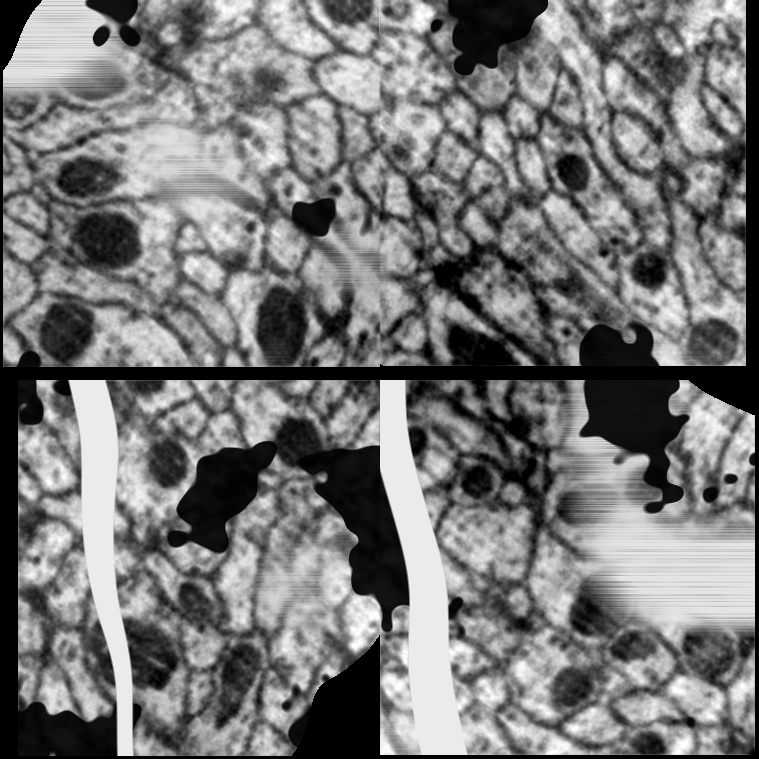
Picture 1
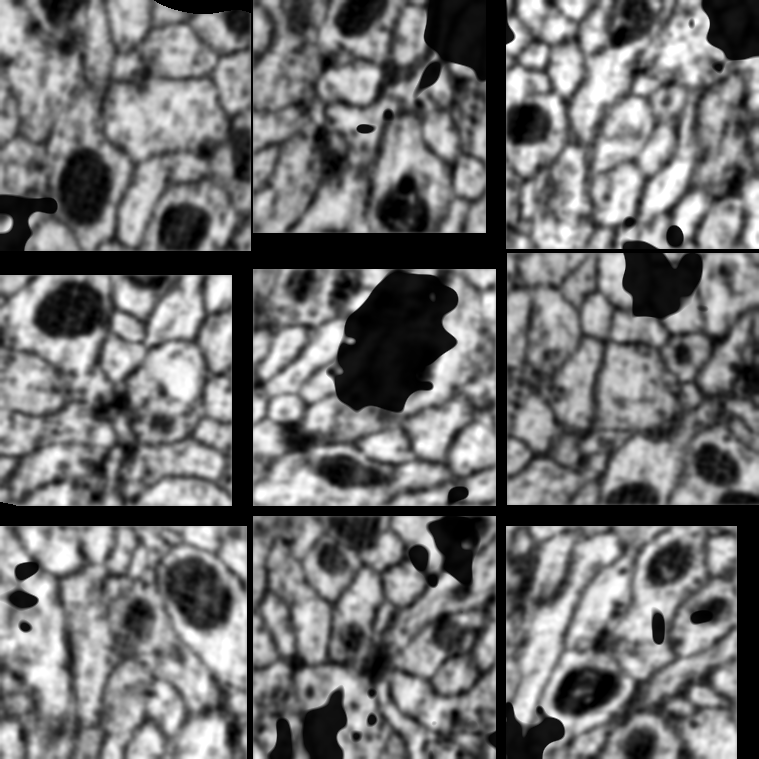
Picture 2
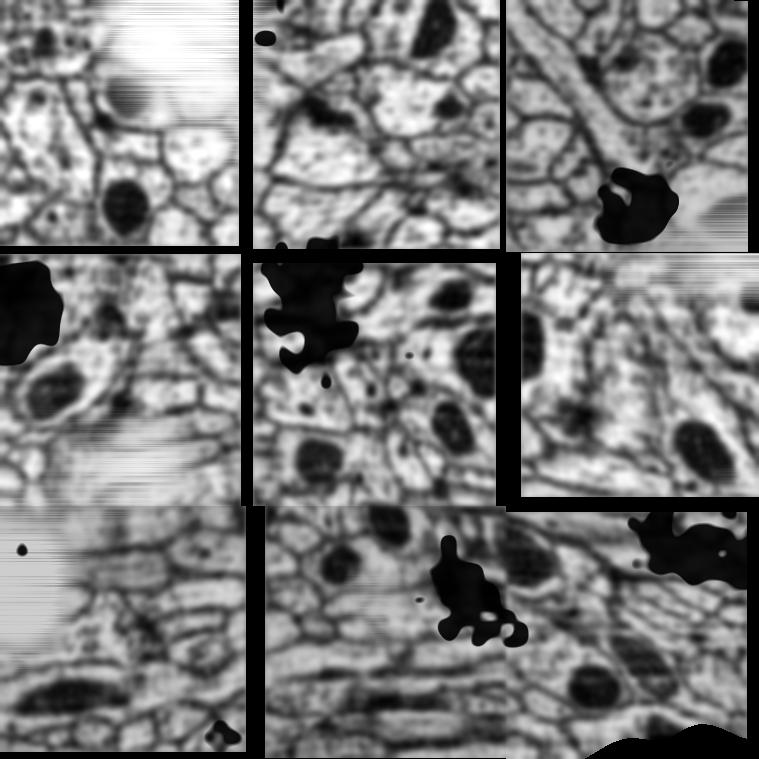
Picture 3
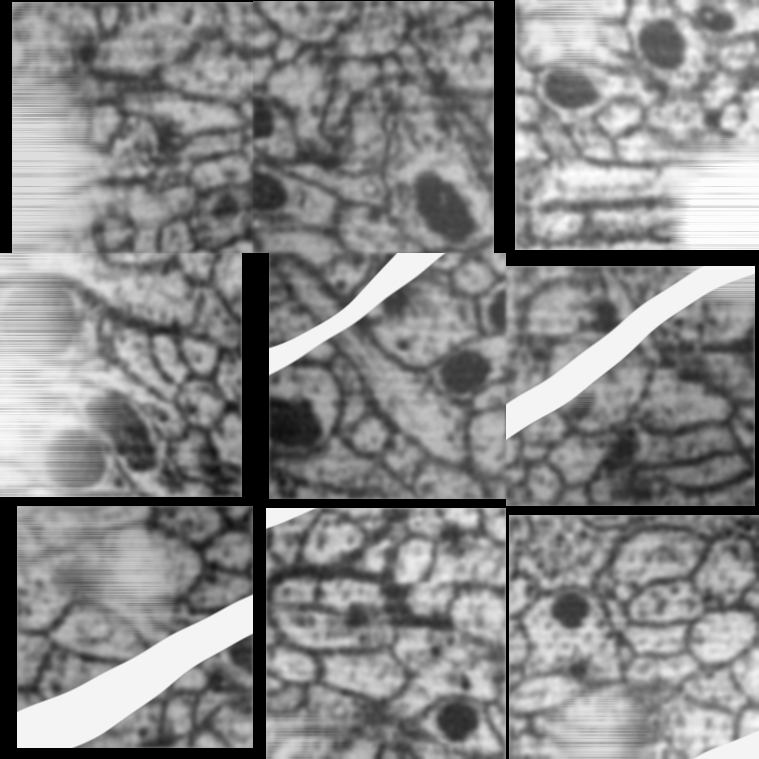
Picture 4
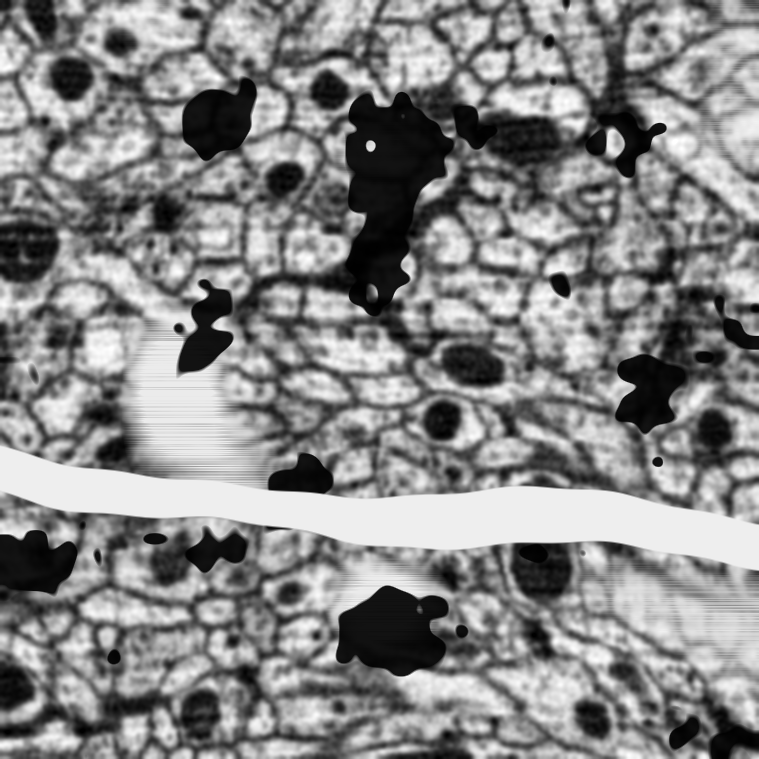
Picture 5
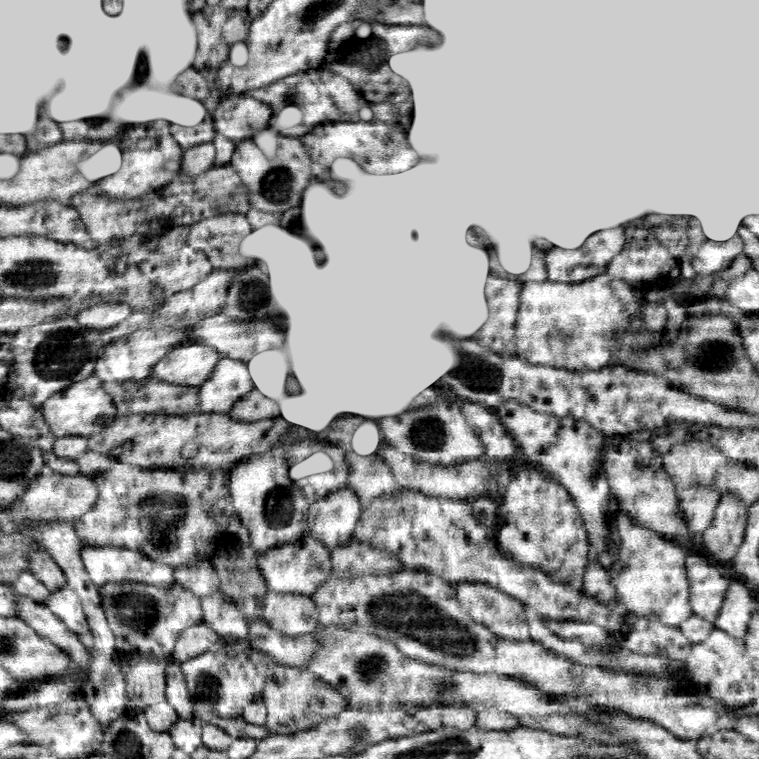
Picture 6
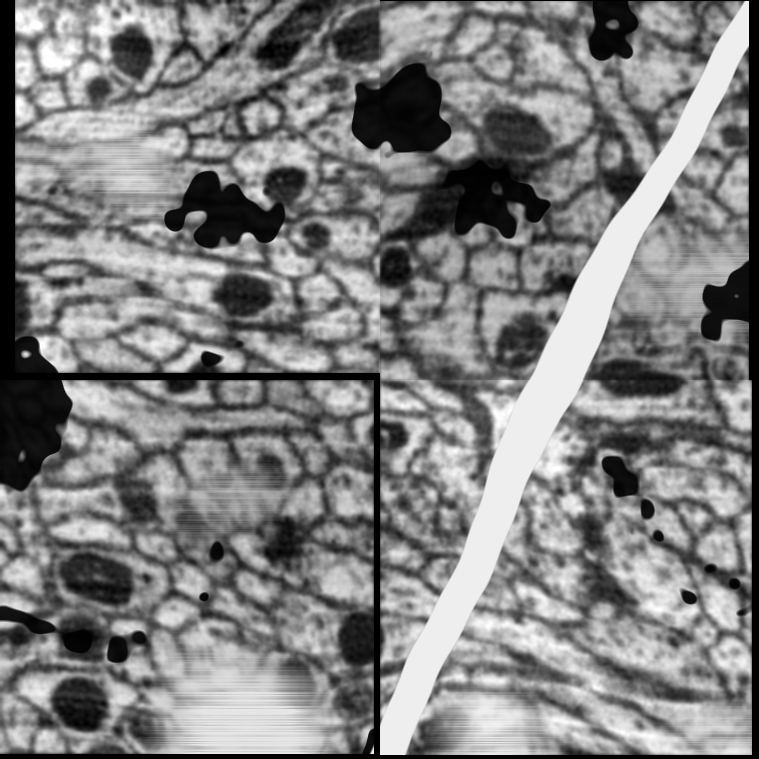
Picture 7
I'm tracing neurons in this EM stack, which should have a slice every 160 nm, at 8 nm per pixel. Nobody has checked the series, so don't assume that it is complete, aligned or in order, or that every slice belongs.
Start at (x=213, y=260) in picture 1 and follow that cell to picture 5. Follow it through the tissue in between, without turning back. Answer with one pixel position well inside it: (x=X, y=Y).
(x=320, y=386)

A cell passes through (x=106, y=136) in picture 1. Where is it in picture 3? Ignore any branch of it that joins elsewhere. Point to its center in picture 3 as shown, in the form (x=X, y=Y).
(x=66, y=382)

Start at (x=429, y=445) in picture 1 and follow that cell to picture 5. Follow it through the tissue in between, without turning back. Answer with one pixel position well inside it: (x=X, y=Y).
(x=246, y=28)

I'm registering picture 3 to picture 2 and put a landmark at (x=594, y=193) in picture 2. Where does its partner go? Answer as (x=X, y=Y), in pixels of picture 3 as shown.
(x=287, y=673)

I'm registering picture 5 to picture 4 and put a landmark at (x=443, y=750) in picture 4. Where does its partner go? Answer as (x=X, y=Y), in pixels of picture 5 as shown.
(x=433, y=451)

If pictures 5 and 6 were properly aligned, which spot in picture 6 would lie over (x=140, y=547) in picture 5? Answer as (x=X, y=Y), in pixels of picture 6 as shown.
(x=137, y=513)

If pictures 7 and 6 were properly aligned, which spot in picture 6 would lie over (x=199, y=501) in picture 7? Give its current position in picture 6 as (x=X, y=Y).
(x=230, y=513)

